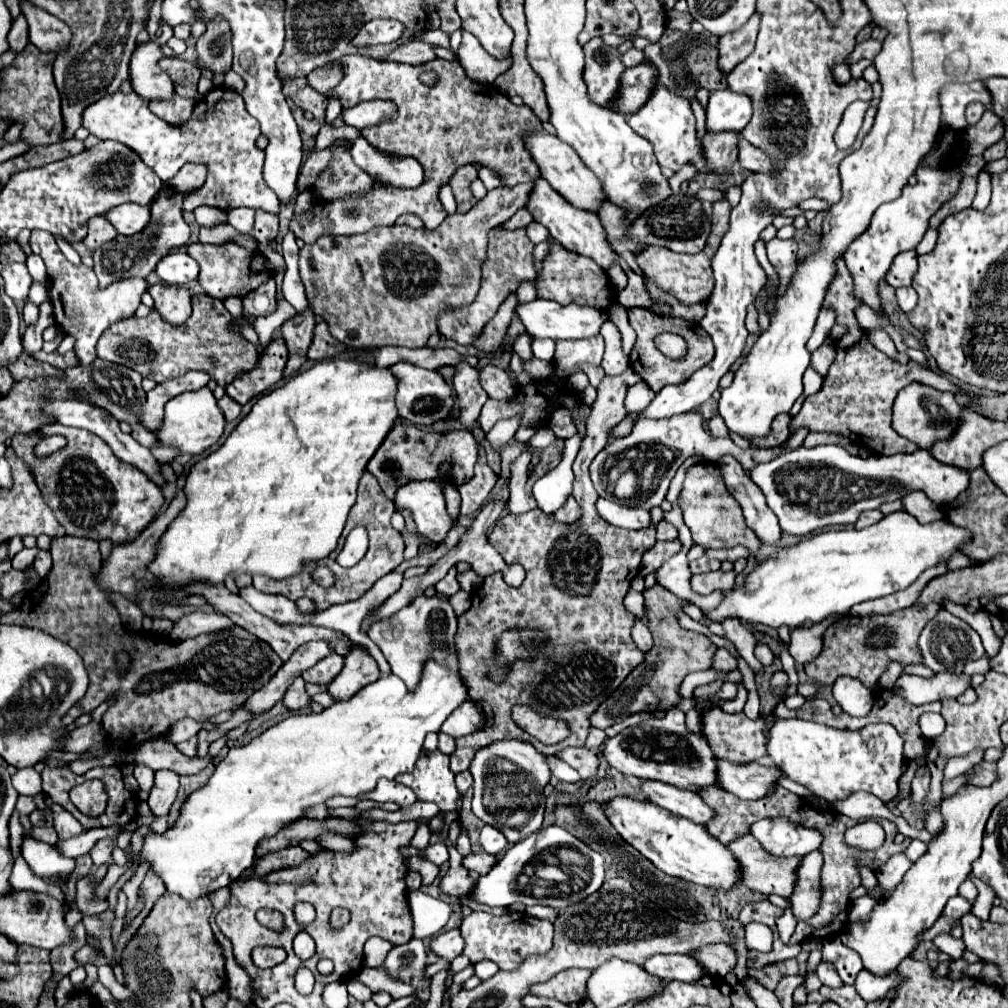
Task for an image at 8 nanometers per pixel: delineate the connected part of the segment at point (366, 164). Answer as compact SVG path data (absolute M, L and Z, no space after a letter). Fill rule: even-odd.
M363 137L353 141L351 157L365 173L387 185L415 189L423 183L423 169L413 157L387 157L385 153L379 153L375 147L371 147Z

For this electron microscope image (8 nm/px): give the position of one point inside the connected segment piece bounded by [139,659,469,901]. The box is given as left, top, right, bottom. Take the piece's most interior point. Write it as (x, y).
(257, 789)

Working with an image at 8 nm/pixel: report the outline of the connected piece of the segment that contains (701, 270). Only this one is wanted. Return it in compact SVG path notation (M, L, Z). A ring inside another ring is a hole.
M729 201L713 203L713 231L709 235L707 247L697 255L681 255L673 253L665 247L647 247L641 255L637 255L637 261L643 269L645 279L657 283L661 289L675 295L683 305L695 305L705 303L711 297L713 291L713 277L711 277L711 257L715 255L715 249L719 249L719 241L723 239L723 233L727 233L727 217L729 217Z

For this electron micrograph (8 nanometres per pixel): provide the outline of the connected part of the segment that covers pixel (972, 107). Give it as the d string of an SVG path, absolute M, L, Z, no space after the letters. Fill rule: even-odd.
M969 103L967 105L967 121L969 121L969 125L975 125L979 119L981 119L981 115L983 115L983 111L985 111L987 107L983 105L983 103Z

